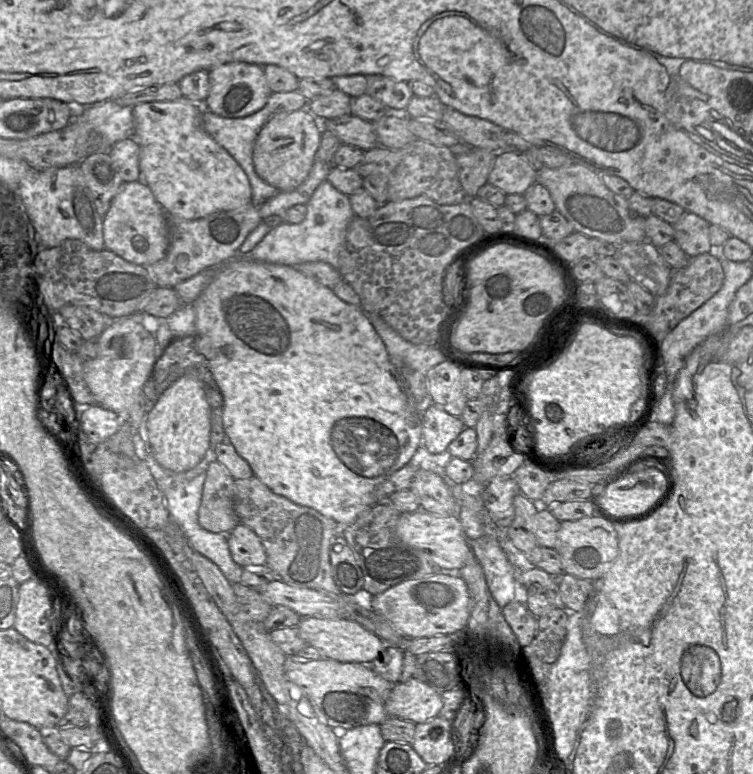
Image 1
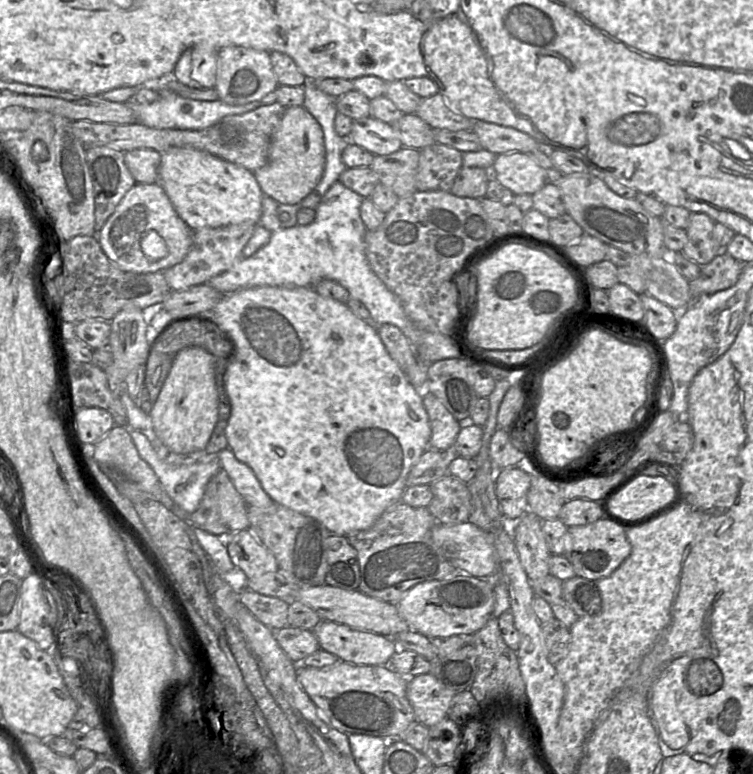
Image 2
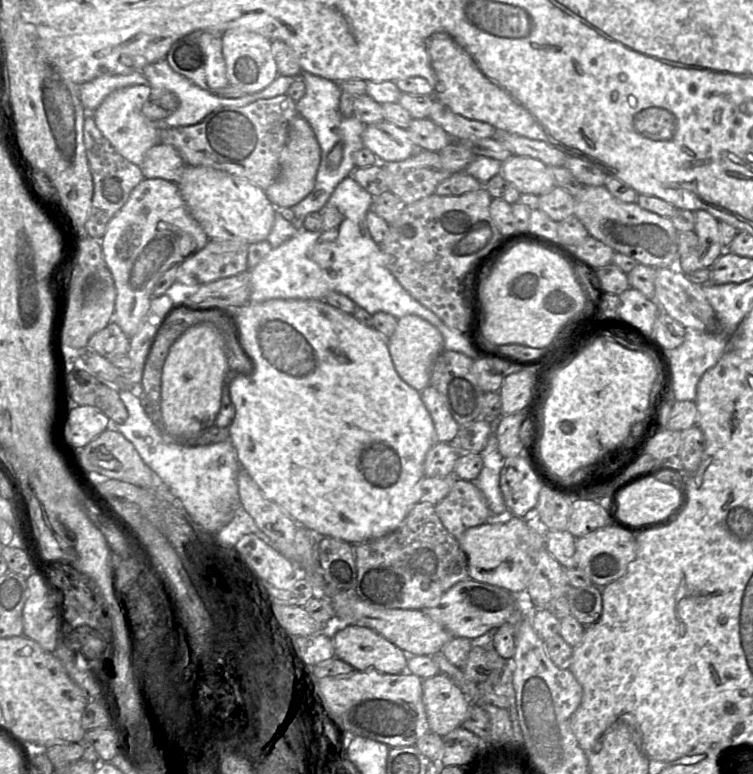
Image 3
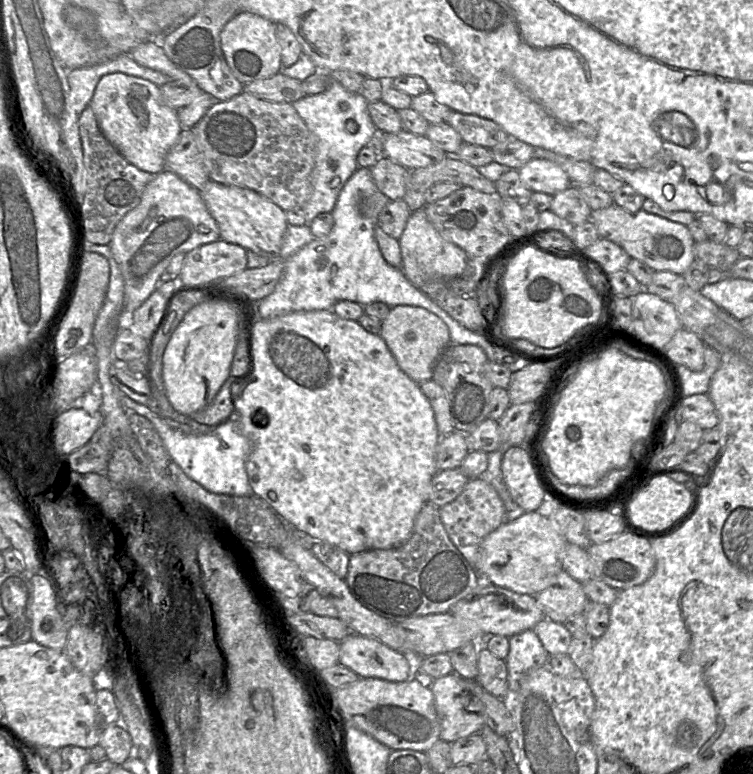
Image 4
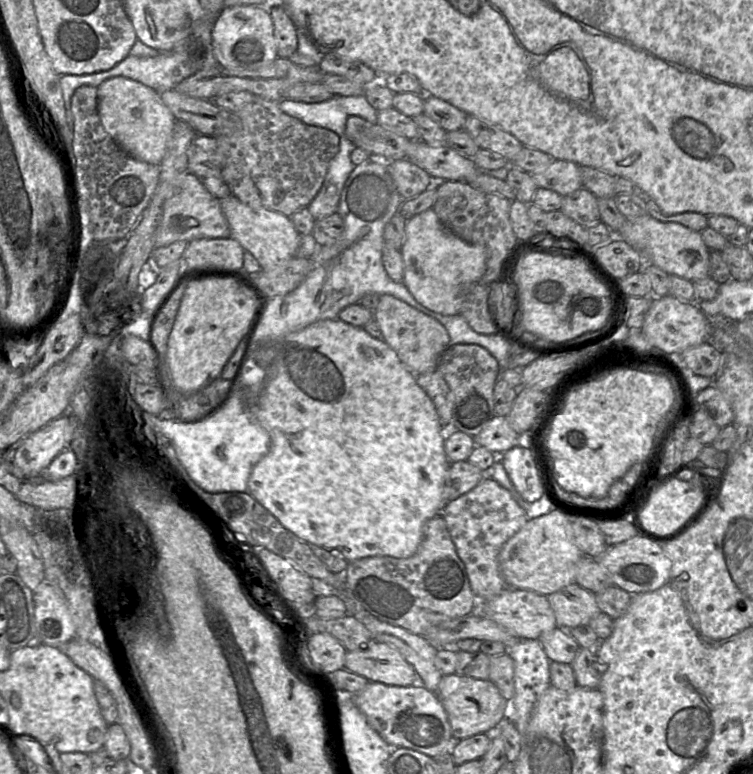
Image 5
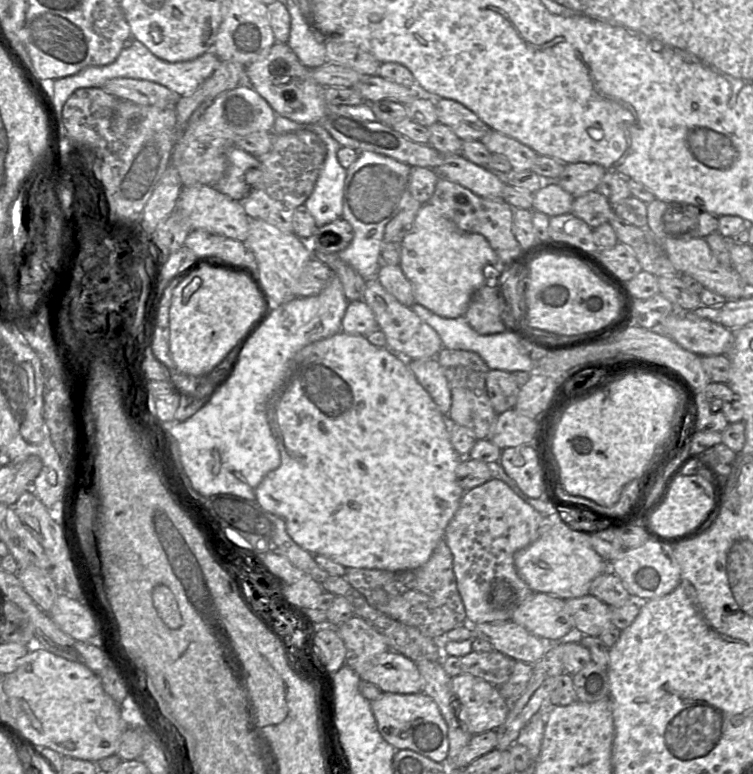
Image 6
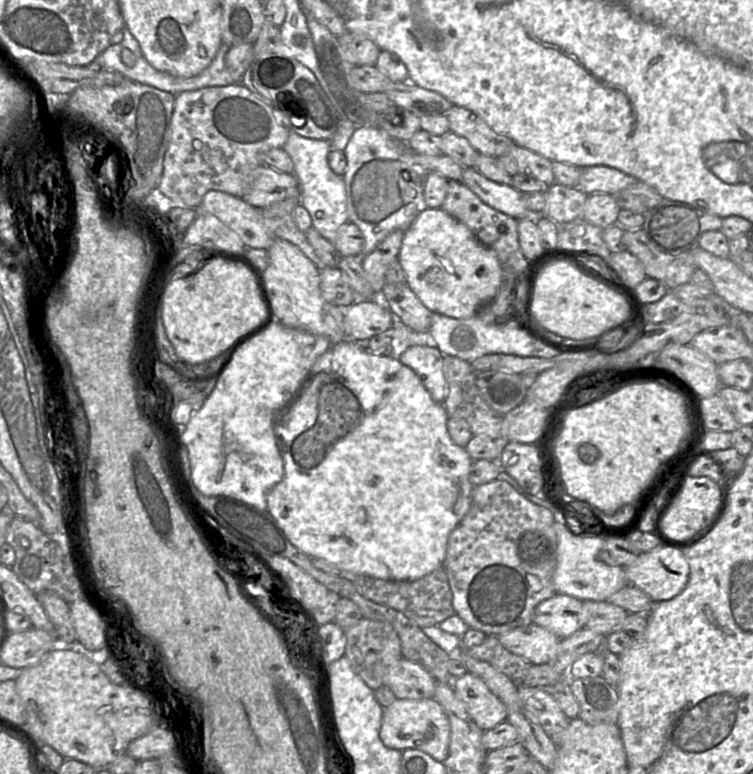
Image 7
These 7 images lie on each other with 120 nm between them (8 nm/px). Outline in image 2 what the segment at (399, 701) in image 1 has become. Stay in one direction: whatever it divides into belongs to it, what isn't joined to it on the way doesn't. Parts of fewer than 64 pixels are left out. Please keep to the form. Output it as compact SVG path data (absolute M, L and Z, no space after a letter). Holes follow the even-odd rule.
M431 674L408 678L407 699L413 708L415 721L432 727L447 717L455 694Z

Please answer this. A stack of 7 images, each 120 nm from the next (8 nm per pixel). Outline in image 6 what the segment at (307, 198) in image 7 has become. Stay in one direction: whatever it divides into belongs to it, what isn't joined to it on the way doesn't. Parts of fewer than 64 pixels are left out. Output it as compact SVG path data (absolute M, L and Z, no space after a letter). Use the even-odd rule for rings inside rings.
M275 113L275 123L272 129L273 134L285 134L297 130L307 129L317 134L325 143L327 154L320 174L315 183L313 192L305 201L304 205L313 216L316 226L320 227L342 217L343 193L347 170L341 166L337 159L337 152L342 147L332 136L317 124L301 124Z

